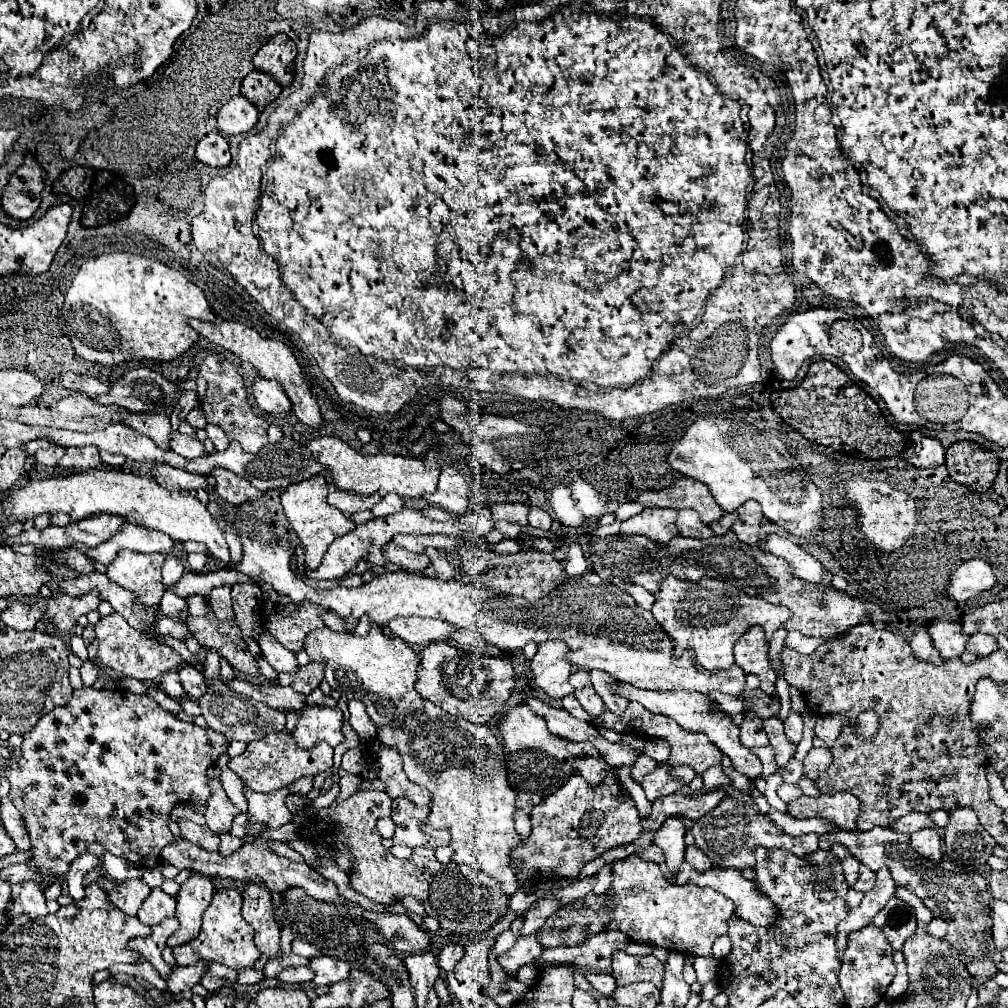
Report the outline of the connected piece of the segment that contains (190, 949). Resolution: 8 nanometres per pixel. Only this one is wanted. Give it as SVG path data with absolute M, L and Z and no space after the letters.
M238 890L214 892L212 904L204 912L200 934L194 940L176 946L174 958L180 966L194 966L198 962L218 962L234 970L252 968L252 964L260 958L260 950L254 944L252 926L240 916L240 892Z

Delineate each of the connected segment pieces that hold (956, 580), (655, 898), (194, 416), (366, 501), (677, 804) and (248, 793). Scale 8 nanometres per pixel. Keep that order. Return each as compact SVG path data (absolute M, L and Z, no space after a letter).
M968 560L964 562L950 578L948 596L958 602L966 602L978 596L984 590L990 590L996 584L994 570L984 560Z
M630 854L626 860L616 860L612 864L612 886L604 894L606 910L610 922L606 930L620 930L632 942L642 942L648 946L660 946L666 950L680 952L684 956L712 956L712 944L716 938L728 932L728 918L734 914L732 900L716 894L712 888L700 888L696 884L676 886L668 876L664 876L654 862L644 862L638 856Z
M200 405L195 406L186 417L187 422L195 429L203 429L207 424L200 407Z
M330 484L328 488L328 504L342 510L346 516L352 516L356 512L364 512L370 510L374 504L380 502L380 494L370 494L370 496L362 496L358 492L348 492L348 490L340 490L338 486Z
M722 790L696 794L696 796L684 796L680 792L662 796L652 802L652 814L644 820L644 832L656 832L666 818L678 816L678 818L690 818L698 820L704 812L712 810L726 794Z
M300 778L296 782L292 782L290 786L284 786L276 792L252 792L246 784L244 784L244 796L248 800L248 816L250 816L250 824L254 822L266 822L270 828L278 828L282 824L288 824L292 820L292 812L286 810L284 806L284 798L288 794L308 794L312 790L312 782L304 782L306 778Z

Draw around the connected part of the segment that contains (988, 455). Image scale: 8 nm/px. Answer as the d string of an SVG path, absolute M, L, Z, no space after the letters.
M954 442L946 450L946 466L958 484L964 484L972 492L986 492L996 480L1000 460L996 452L984 450L976 442Z

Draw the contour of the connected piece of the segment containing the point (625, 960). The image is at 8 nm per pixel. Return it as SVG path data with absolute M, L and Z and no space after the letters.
M622 950L614 952L612 958L612 976L616 978L618 986L628 986L640 980L650 980L658 988L662 988L662 974L664 964L650 956L630 956Z

